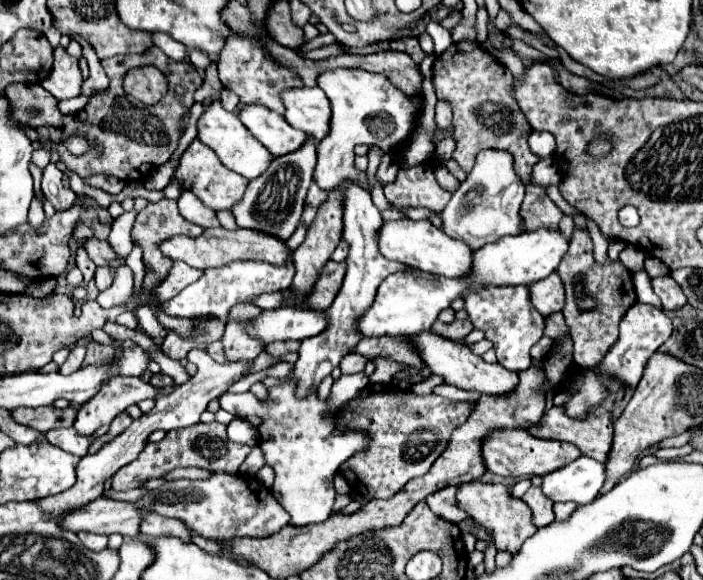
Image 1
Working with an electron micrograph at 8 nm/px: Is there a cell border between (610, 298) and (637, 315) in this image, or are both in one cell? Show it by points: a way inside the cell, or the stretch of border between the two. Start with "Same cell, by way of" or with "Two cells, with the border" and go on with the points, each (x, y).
Two cells, with the border (594, 370), (595, 365), (600, 362), (604, 354), (615, 345), (619, 336), (620, 320), (628, 311), (628, 308), (635, 305), (637, 301)

